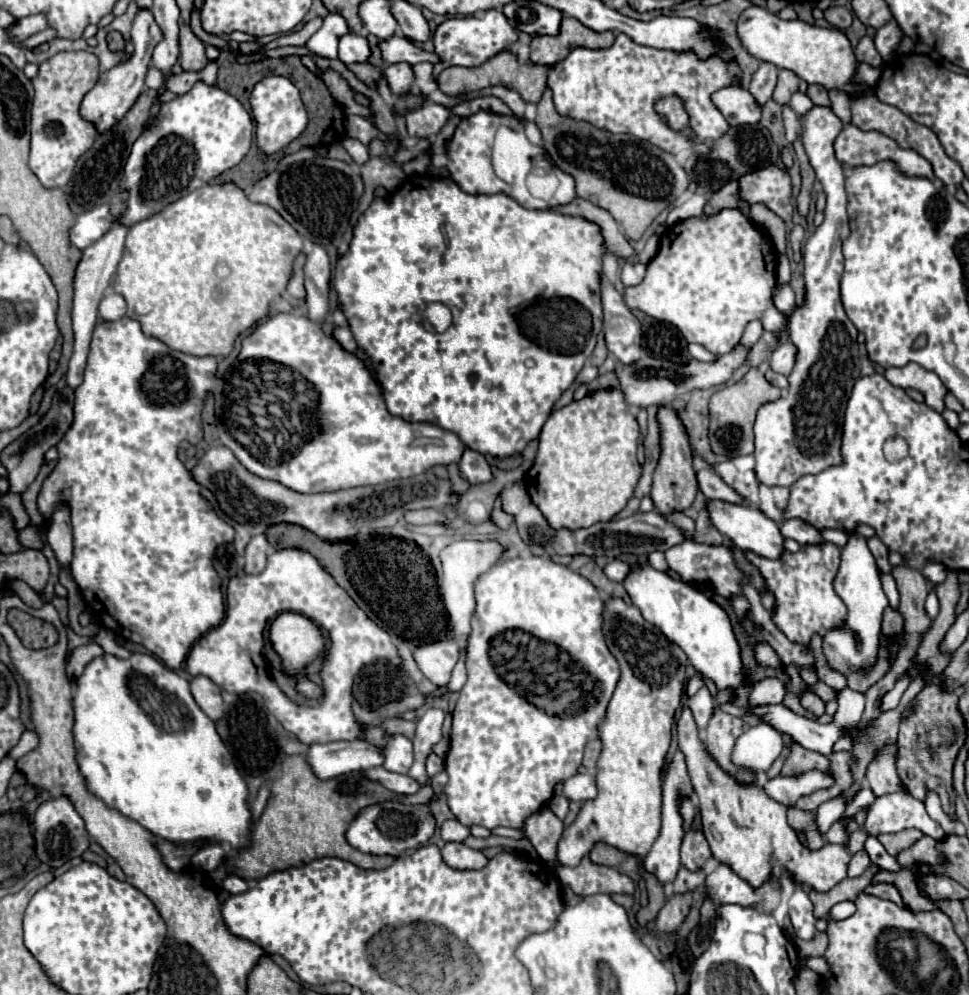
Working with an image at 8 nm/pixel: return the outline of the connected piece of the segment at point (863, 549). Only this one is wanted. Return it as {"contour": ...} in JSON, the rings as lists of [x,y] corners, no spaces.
{"contour":[[[851,534],[847,546],[841,552],[841,566],[833,580],[833,588],[837,596],[847,606],[847,618],[841,626],[831,628],[823,636],[823,656],[831,670],[841,672],[843,676],[849,676],[851,672],[867,672],[875,666],[877,654],[879,654],[879,642],[881,642],[881,624],[883,624],[883,612],[889,606],[887,596],[881,586],[881,572],[873,558],[873,554],[867,548],[867,540],[859,534]]]}

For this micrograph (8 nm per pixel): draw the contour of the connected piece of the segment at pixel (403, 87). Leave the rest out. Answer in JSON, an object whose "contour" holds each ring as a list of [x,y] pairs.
{"contour":[[[397,62],[397,64],[389,64],[385,68],[385,78],[387,78],[387,84],[389,88],[395,92],[395,94],[405,94],[413,82],[413,70],[411,70],[411,64],[405,64],[405,62]]]}

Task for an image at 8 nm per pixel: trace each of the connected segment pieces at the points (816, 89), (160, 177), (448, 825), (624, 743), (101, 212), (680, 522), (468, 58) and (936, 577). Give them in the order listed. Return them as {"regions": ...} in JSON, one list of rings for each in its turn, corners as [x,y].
{"regions":[[[[811,84],[811,86],[807,88],[807,96],[813,100],[813,104],[821,104],[821,106],[831,104],[831,102],[829,102],[829,96],[827,96],[827,90],[825,90],[825,86],[821,86],[821,84]]],[[[197,82],[187,94],[179,96],[177,100],[165,102],[161,108],[161,116],[149,126],[149,130],[145,130],[137,138],[137,142],[133,144],[133,152],[125,164],[125,180],[121,182],[119,190],[129,188],[129,226],[137,220],[145,220],[145,216],[153,216],[153,212],[159,212],[161,208],[165,208],[165,204],[179,200],[181,196],[201,188],[221,172],[237,166],[251,148],[253,128],[255,126],[249,112],[237,98],[203,82]]],[[[455,818],[443,822],[443,826],[441,826],[441,838],[443,838],[445,842],[463,842],[469,834],[471,834],[469,828],[463,826],[463,824],[461,824],[459,820],[455,820]]],[[[607,598],[603,606],[603,636],[617,658],[621,676],[617,688],[607,704],[605,720],[597,726],[599,740],[603,744],[601,750],[601,772],[595,776],[597,780],[597,798],[587,800],[577,814],[577,820],[565,828],[559,844],[557,844],[557,864],[559,866],[577,866],[583,856],[587,856],[595,842],[611,844],[623,852],[647,856],[649,848],[659,836],[661,828],[661,768],[665,762],[665,754],[671,746],[671,730],[675,710],[679,708],[679,700],[683,694],[685,684],[685,666],[687,656],[685,652],[665,638],[665,634],[649,624],[637,606],[625,604],[621,598]]],[[[107,204],[79,214],[75,218],[75,224],[69,230],[69,238],[79,250],[85,250],[85,246],[89,246],[91,242],[97,242],[105,234],[105,228],[109,228]]],[[[671,512],[669,520],[673,520],[673,524],[677,524],[679,528],[685,528],[685,532],[695,532],[695,522],[687,518],[683,512]]],[[[491,8],[483,14],[477,14],[477,16],[449,18],[443,24],[439,24],[433,34],[435,52],[439,54],[440,61],[434,65],[432,75],[436,78],[442,70],[450,66],[467,66],[467,68],[481,66],[485,60],[493,58],[507,44],[511,44],[515,40],[517,40],[517,30],[511,28],[505,14],[495,8]]],[[[931,562],[931,564],[927,564],[927,566],[923,568],[923,576],[925,576],[927,580],[931,580],[933,584],[939,584],[939,582],[945,580],[947,568],[945,568],[943,564],[939,564],[939,562]]]]}

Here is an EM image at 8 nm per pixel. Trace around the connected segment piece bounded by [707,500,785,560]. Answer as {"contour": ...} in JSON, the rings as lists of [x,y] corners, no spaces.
{"contour":[[[711,500],[707,504],[709,508],[709,516],[713,520],[713,524],[717,526],[717,530],[721,534],[725,534],[727,538],[731,538],[741,550],[749,550],[757,556],[769,558],[769,560],[779,560],[781,554],[785,552],[785,536],[781,534],[781,526],[779,522],[767,518],[763,512],[753,510],[751,506],[737,506],[737,504],[725,504],[721,500]]]}

